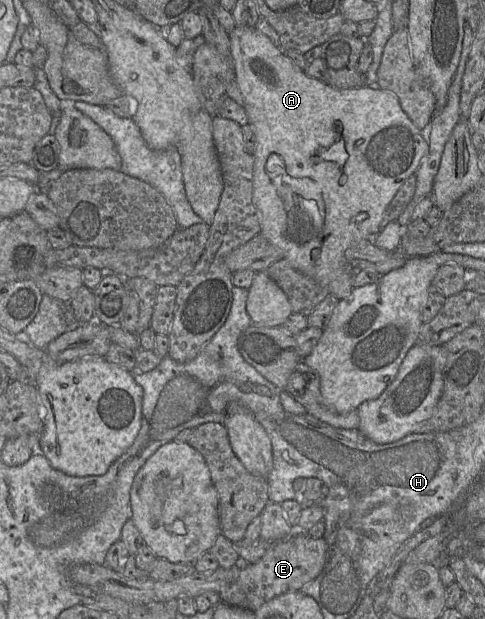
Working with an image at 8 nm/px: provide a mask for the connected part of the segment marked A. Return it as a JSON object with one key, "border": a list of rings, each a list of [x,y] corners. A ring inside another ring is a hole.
{"border":[[[249,25],[236,26],[229,34],[230,53],[235,80],[244,99],[243,108],[248,117],[256,142],[253,152],[253,203],[260,221],[260,234],[282,253],[282,259],[301,273],[311,277],[339,300],[347,298],[353,289],[354,269],[345,258],[345,251],[362,240],[374,241],[381,231],[380,223],[391,200],[404,182],[418,169],[422,159],[428,154],[429,145],[424,132],[420,131],[403,111],[397,96],[376,86],[362,86],[338,89],[318,79],[312,78],[297,67],[279,47],[267,36]]]}

